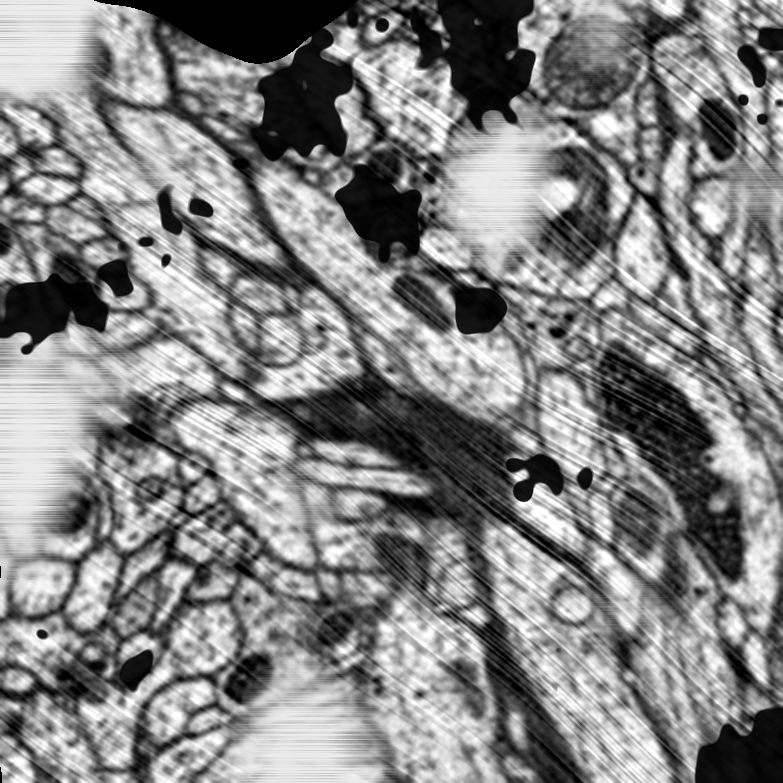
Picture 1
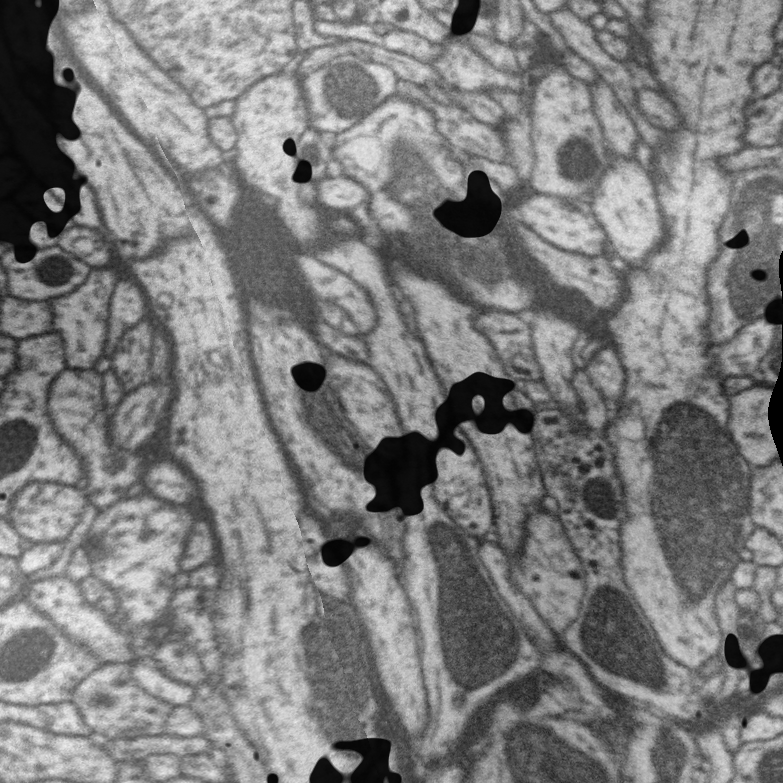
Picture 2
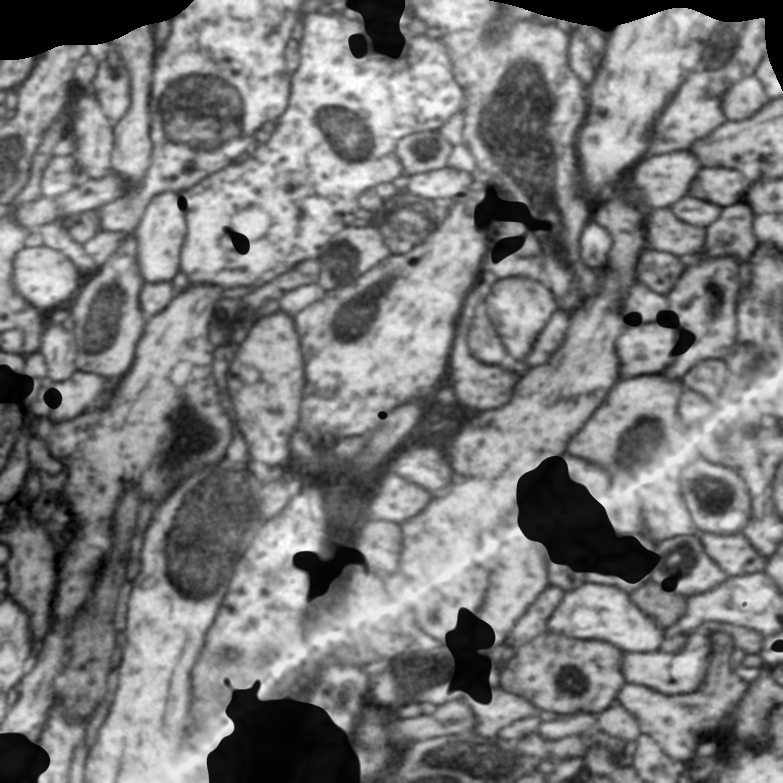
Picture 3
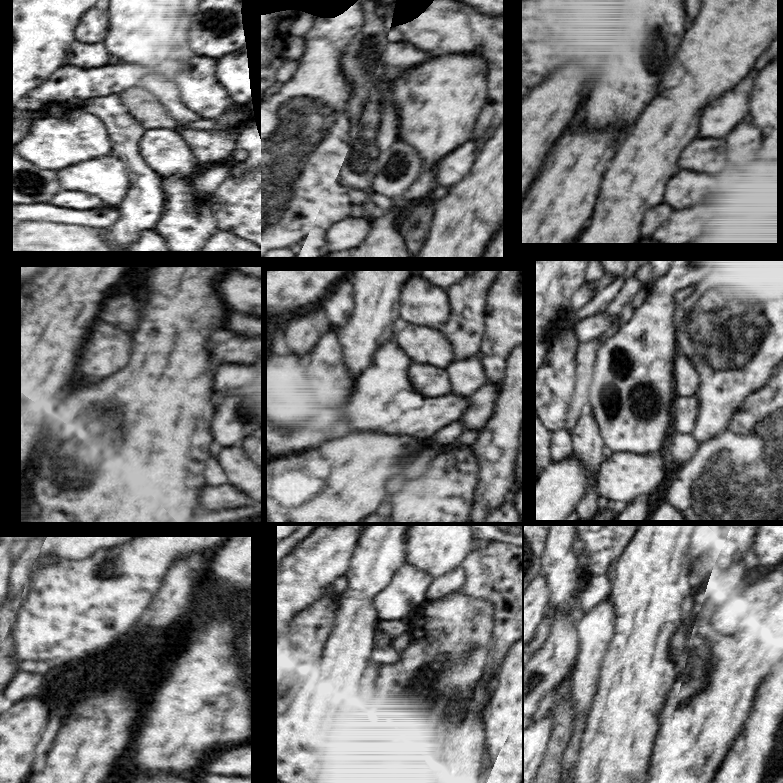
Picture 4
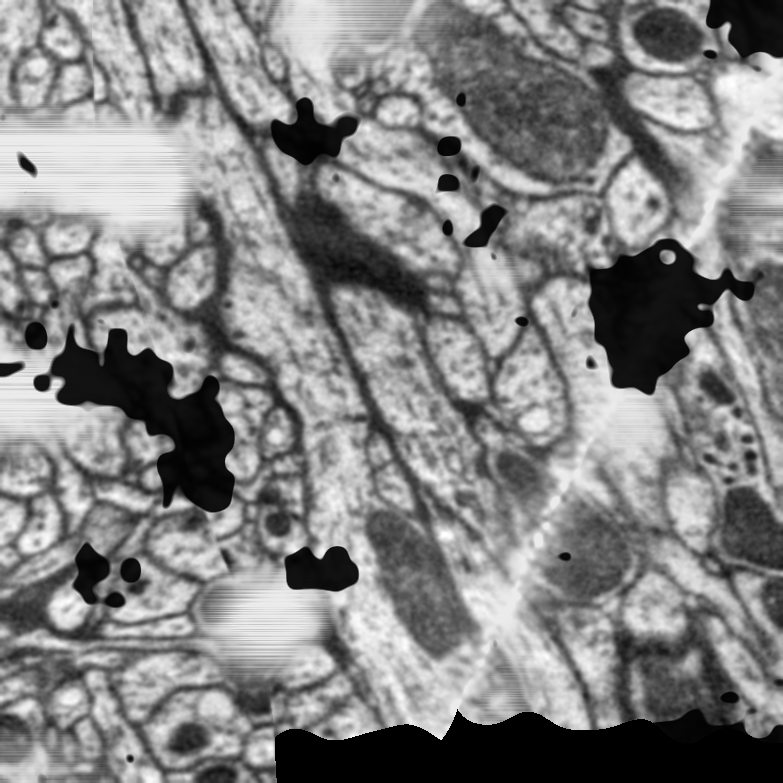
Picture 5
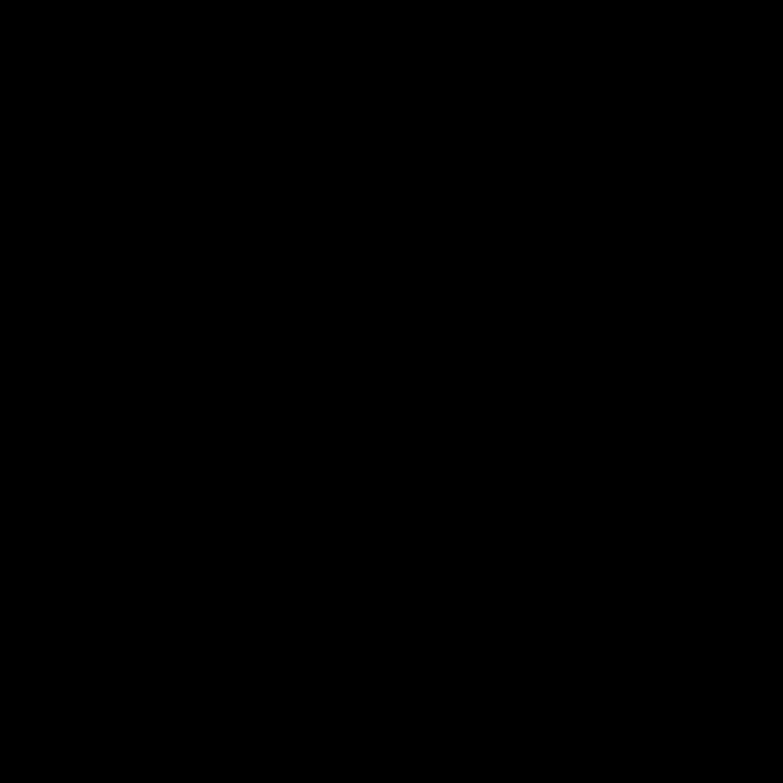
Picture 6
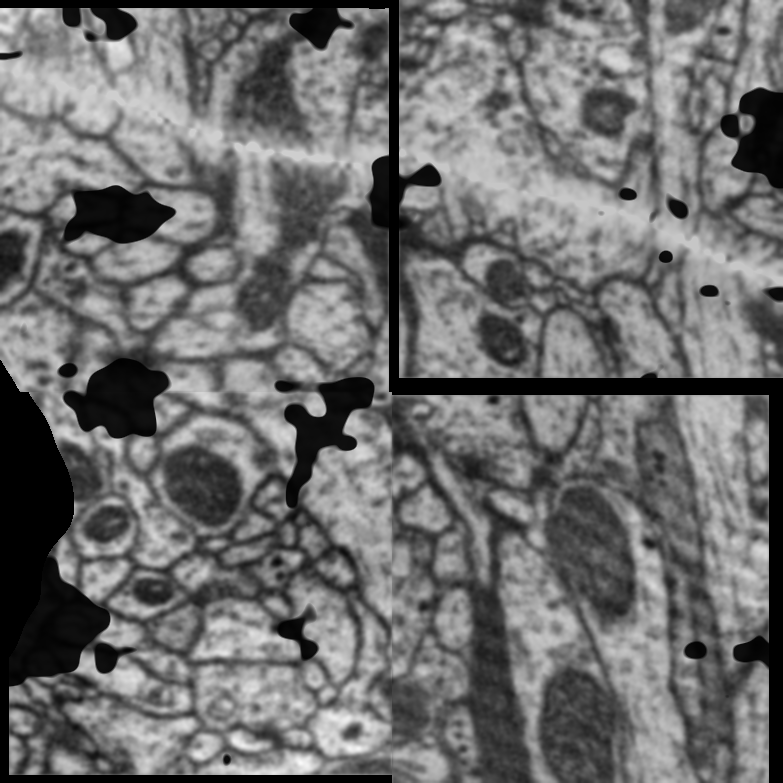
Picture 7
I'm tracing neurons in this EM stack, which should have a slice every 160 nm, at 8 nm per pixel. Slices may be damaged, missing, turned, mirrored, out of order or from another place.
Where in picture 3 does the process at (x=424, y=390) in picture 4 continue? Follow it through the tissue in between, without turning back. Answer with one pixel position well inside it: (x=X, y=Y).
(x=646, y=349)

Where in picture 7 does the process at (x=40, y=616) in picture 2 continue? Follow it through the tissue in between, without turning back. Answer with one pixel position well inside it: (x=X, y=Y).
(x=141, y=747)

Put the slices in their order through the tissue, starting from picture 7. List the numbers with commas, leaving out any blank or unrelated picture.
7, 3, 1, 4, 5, 2

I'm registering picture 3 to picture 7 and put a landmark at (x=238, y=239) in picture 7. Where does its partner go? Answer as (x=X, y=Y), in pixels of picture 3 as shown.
(x=587, y=212)

